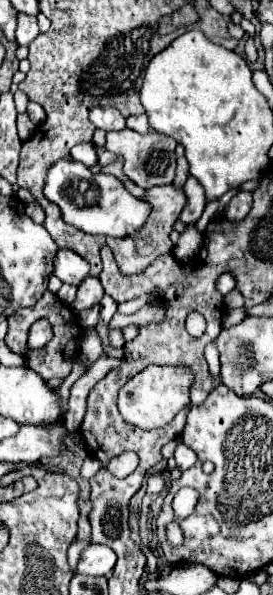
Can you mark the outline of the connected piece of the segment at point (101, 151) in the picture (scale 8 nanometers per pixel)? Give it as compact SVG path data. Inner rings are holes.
M93 143L93 146L97 152L98 155L98 164L101 168L104 168L111 163L115 162L119 155L113 154L105 149L103 146L98 146L95 143Z

